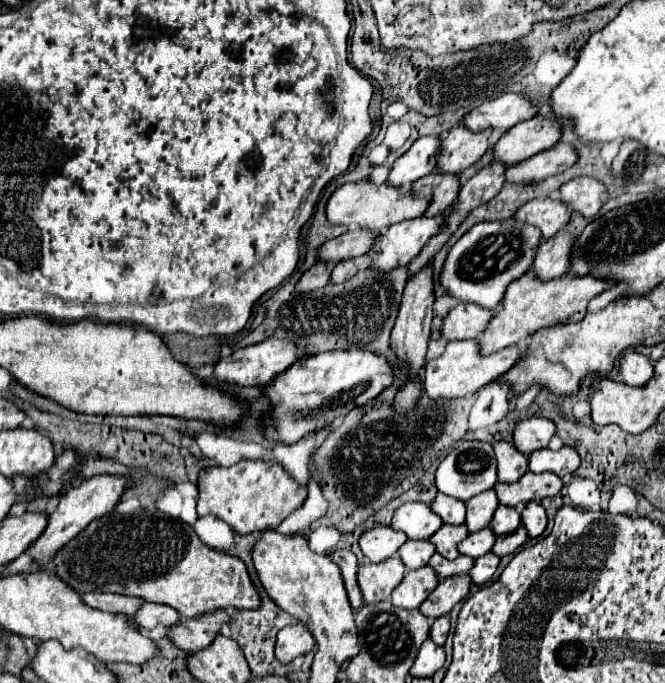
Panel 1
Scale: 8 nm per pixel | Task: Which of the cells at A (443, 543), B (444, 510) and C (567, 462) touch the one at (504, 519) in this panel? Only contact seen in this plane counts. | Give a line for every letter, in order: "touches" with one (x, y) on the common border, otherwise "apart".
A: apart
B: apart
C: apart

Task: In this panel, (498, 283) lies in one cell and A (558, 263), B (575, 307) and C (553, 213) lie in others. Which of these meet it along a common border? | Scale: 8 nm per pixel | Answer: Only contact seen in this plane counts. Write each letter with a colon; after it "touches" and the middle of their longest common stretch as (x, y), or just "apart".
A: touches (534, 255)
B: touches (506, 287)
C: touches (529, 224)

